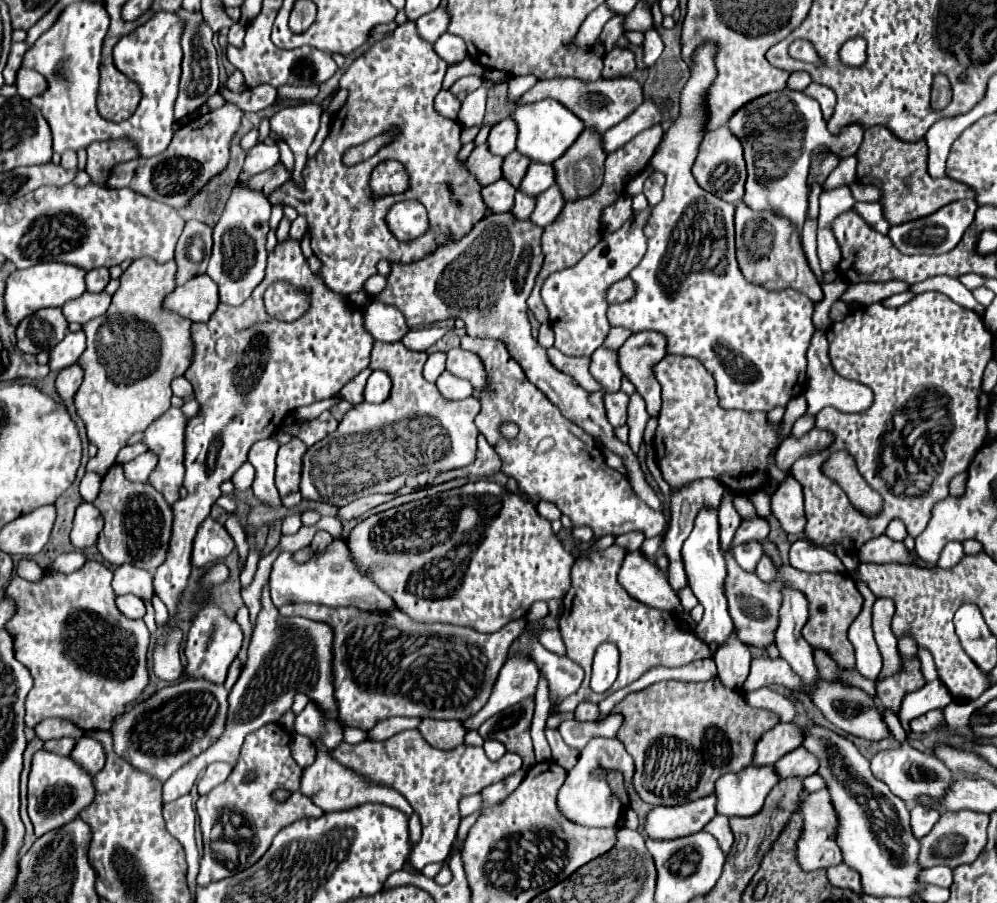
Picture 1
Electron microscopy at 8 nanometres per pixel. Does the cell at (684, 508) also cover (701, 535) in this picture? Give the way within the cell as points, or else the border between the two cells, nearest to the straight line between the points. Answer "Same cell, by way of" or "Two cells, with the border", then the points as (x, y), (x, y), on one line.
Two cells, with the border (687, 585), (687, 574), (685, 573), (681, 553), (683, 543), (692, 533), (696, 518), (702, 510), (712, 509), (717, 511)

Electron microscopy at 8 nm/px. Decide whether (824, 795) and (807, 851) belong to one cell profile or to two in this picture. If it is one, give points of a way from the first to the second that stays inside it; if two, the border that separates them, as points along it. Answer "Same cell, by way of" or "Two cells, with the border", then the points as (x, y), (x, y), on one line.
Same cell, by way of (811, 823)

